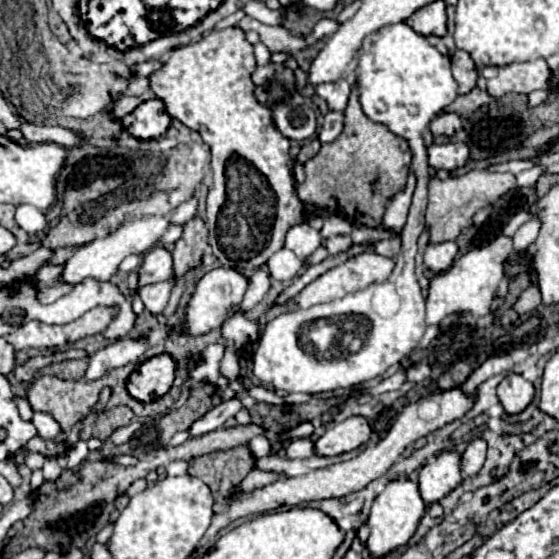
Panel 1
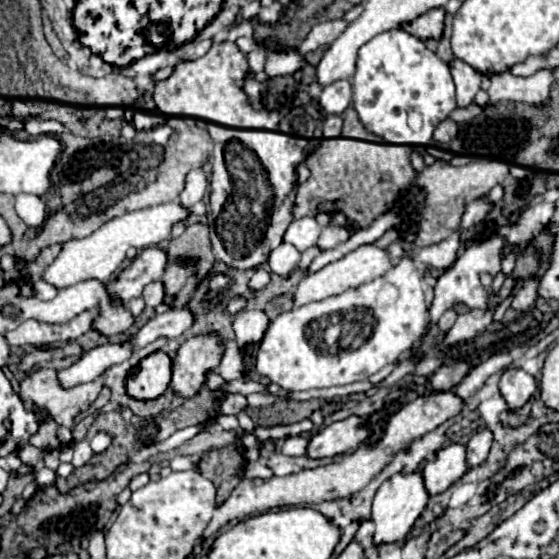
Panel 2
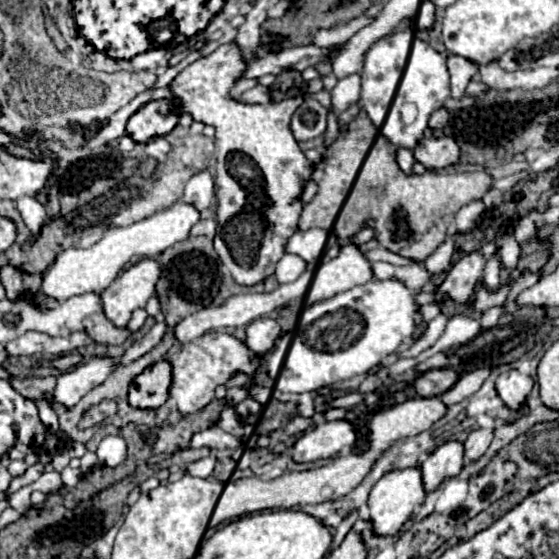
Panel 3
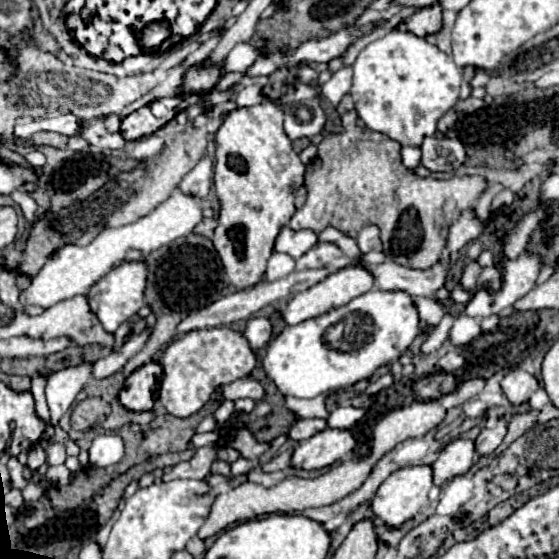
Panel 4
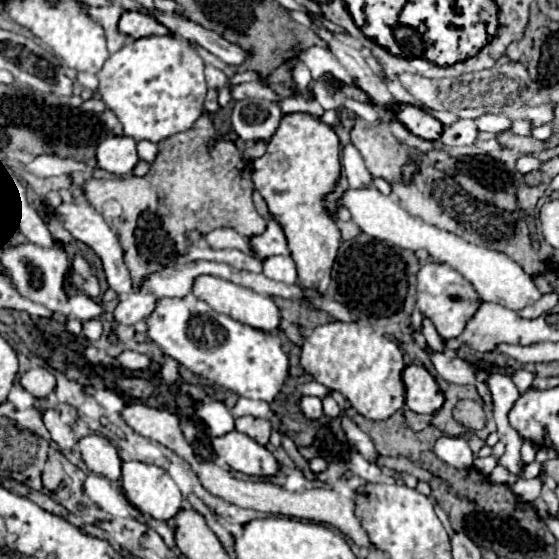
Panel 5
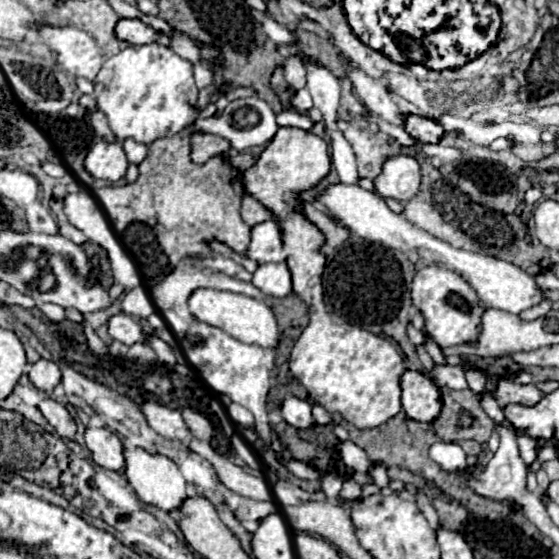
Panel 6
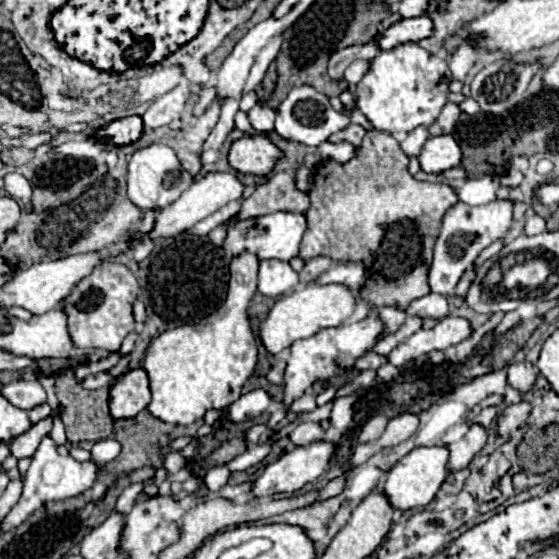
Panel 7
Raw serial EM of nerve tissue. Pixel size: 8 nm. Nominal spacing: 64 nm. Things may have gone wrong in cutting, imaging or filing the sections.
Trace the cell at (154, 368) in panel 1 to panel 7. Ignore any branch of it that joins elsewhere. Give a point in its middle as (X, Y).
(130, 395)

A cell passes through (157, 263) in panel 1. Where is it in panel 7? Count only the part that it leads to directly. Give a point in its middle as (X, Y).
(100, 312)

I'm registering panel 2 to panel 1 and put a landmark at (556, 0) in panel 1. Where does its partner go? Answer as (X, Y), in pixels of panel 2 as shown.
(555, 7)

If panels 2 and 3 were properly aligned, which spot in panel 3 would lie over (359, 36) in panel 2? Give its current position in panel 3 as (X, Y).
(369, 35)

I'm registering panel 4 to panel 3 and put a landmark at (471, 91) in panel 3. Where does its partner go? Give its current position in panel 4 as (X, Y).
(478, 93)

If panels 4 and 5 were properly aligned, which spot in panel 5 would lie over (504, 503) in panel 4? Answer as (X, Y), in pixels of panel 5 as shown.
(54, 503)

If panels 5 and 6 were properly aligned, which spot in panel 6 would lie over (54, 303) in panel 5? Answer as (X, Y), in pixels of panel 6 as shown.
(63, 298)

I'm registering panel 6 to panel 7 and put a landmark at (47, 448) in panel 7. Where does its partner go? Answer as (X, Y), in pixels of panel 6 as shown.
(507, 450)

